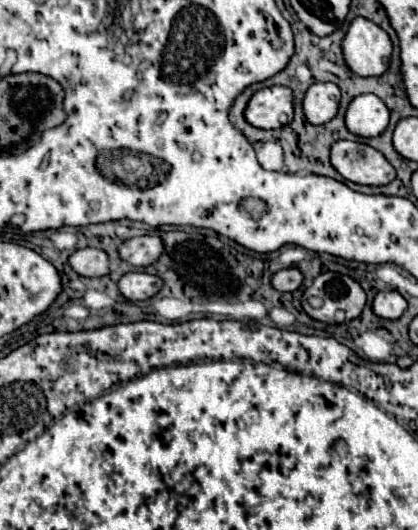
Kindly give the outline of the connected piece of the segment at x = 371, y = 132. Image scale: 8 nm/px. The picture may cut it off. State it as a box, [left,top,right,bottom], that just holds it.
[345,94,389,138]

